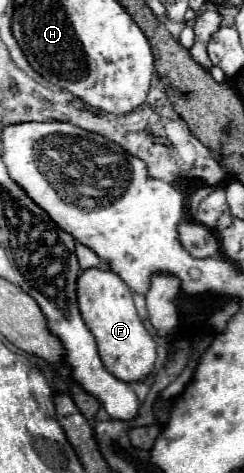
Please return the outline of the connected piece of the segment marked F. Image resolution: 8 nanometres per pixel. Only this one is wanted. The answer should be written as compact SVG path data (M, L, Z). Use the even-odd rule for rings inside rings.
M82 271L78 277L78 305L86 327L96 337L104 367L120 381L144 381L156 363L156 343L136 313L130 287L114 271Z

